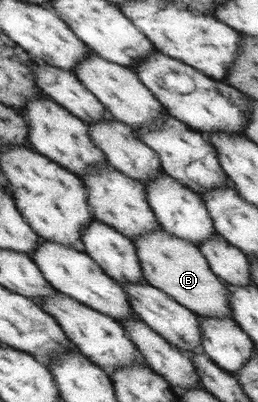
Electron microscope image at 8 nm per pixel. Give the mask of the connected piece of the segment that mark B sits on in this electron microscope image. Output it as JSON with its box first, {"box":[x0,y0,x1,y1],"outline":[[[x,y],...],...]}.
{"box":[131,228,232,319],"outline":[[[155,228],[152,232],[135,236],[131,240],[147,284],[164,291],[197,316],[232,319],[226,284],[211,271],[197,245],[170,234],[163,228]]]}

